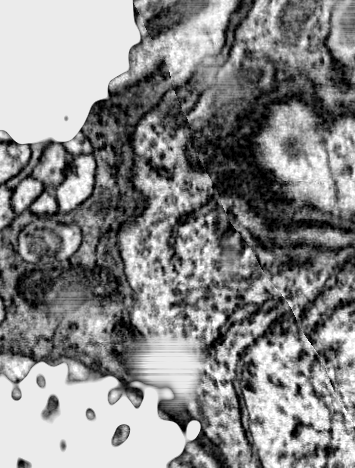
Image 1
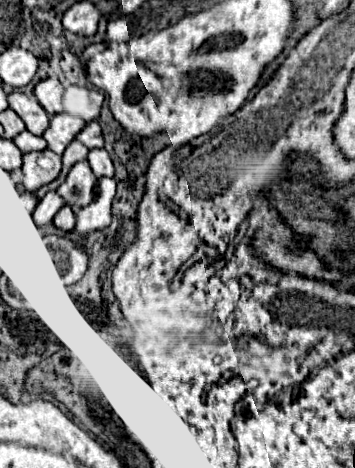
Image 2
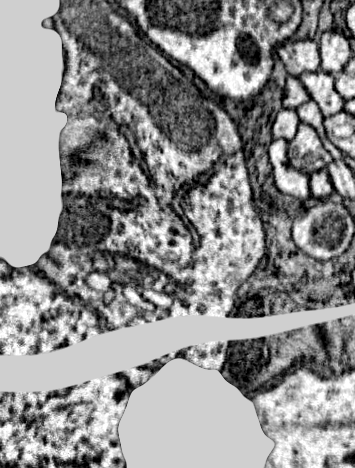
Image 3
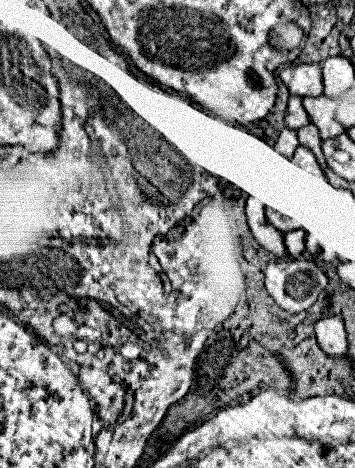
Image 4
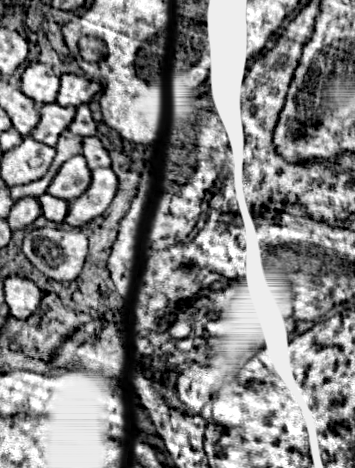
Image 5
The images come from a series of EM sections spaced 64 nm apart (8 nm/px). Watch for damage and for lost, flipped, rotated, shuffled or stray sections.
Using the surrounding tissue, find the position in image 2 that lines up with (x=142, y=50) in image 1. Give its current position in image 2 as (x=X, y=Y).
(x=176, y=110)

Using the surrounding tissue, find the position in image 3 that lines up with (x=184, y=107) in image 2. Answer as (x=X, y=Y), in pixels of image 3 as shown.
(x=203, y=35)

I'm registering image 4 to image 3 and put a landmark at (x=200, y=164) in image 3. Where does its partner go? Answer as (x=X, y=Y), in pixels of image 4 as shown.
(x=174, y=209)

